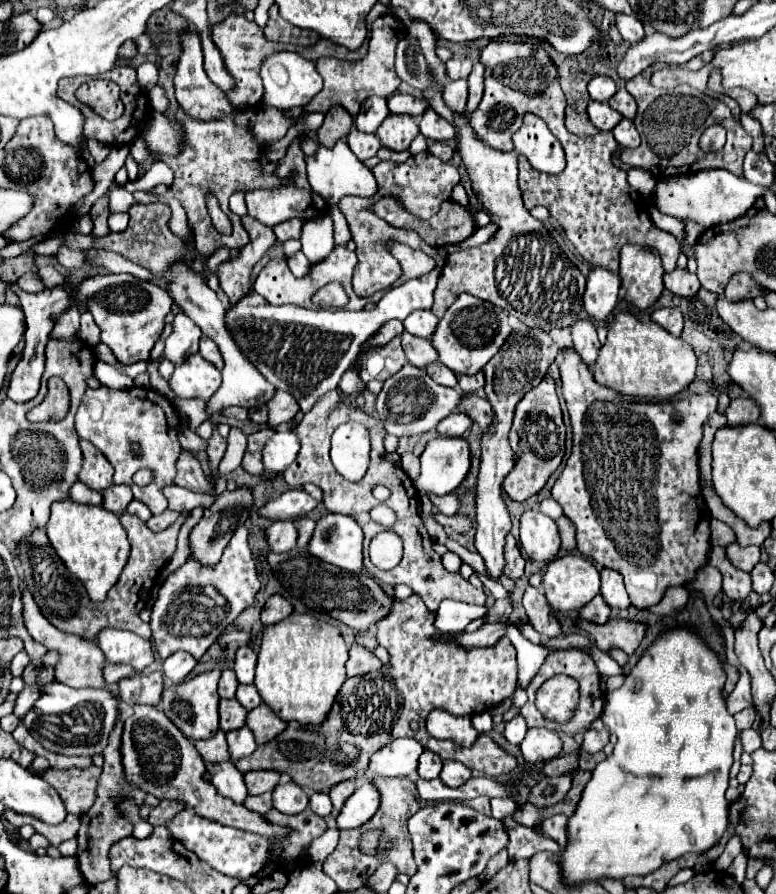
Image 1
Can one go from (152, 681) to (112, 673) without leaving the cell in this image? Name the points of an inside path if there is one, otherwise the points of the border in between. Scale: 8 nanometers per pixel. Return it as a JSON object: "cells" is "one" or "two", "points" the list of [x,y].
{"cells":"two","points":[[116,686],[121,679],[124,679],[125,677],[135,676],[137,673]]}

